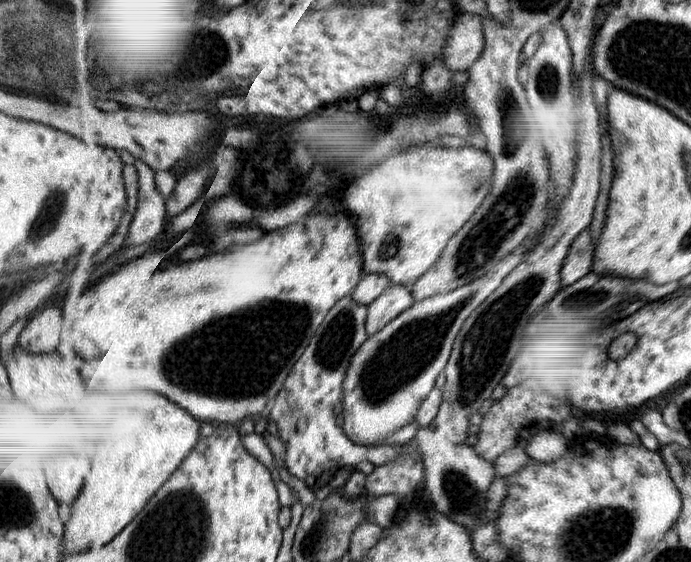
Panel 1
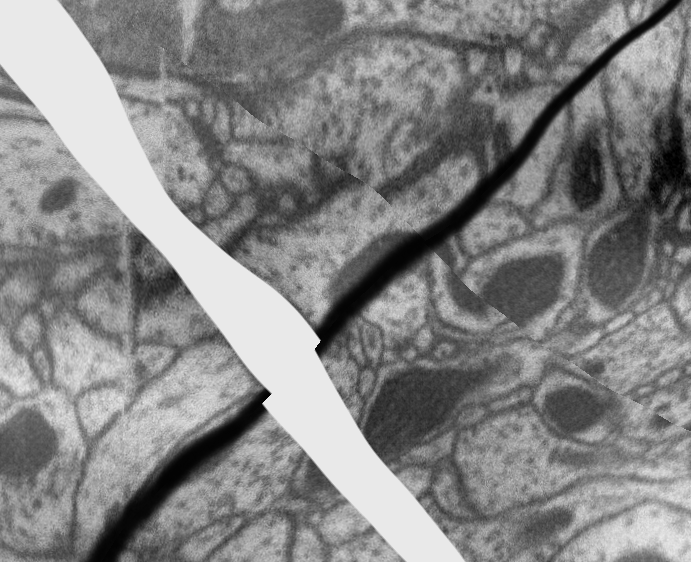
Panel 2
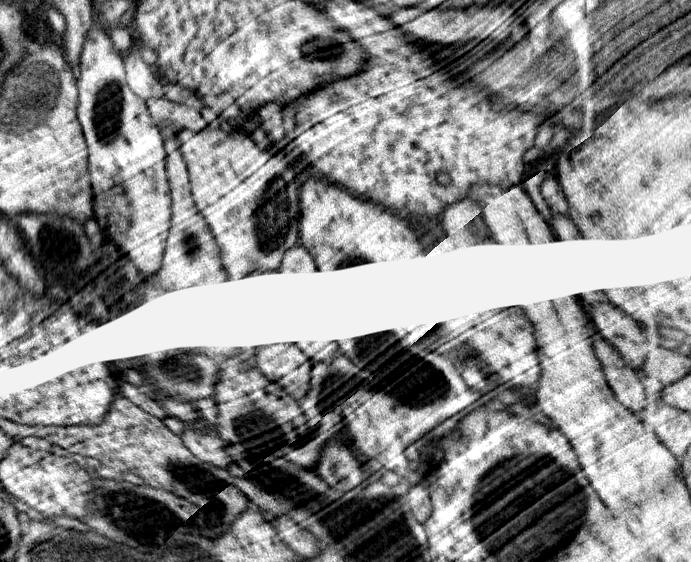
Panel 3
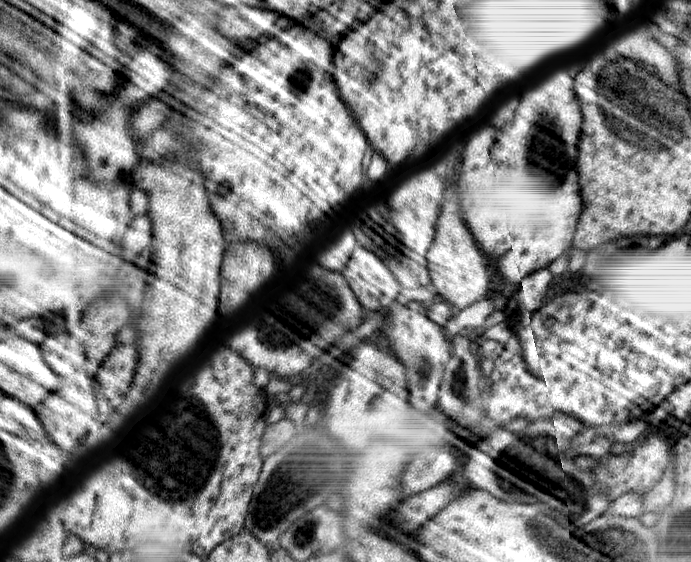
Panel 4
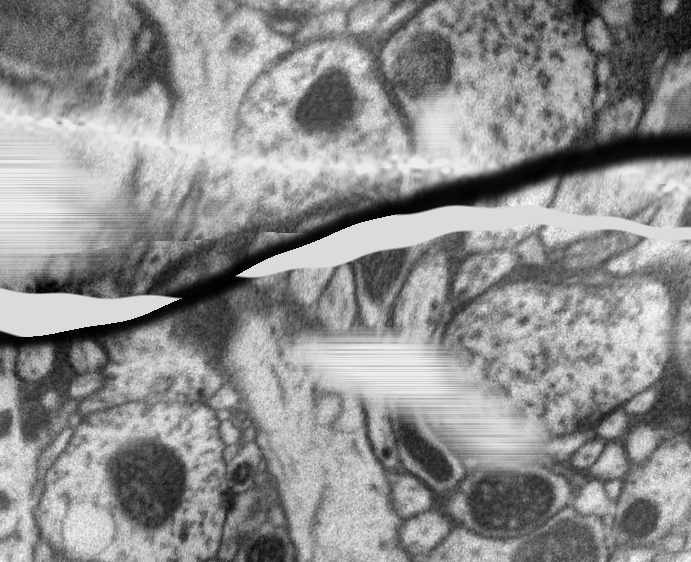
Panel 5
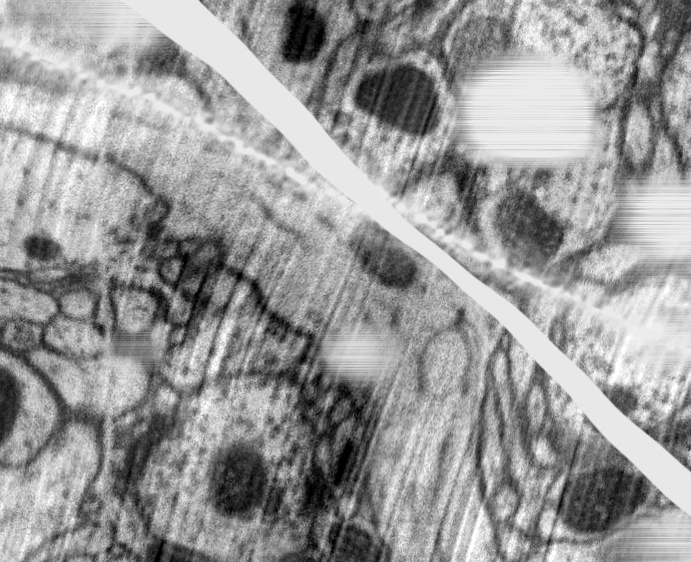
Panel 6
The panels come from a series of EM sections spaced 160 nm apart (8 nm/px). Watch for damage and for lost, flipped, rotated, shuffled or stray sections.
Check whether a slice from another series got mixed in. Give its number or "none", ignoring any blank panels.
none

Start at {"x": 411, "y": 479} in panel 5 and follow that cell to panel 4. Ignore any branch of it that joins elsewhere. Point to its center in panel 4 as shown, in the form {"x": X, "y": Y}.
{"x": 430, "y": 466}

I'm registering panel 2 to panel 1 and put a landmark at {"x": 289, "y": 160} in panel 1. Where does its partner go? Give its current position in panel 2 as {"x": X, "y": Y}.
{"x": 410, "y": 91}

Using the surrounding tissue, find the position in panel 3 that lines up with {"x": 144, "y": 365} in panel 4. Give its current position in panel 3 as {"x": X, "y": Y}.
{"x": 597, "y": 371}

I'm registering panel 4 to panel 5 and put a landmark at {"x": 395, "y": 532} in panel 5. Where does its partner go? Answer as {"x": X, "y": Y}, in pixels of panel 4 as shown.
{"x": 424, "y": 500}

